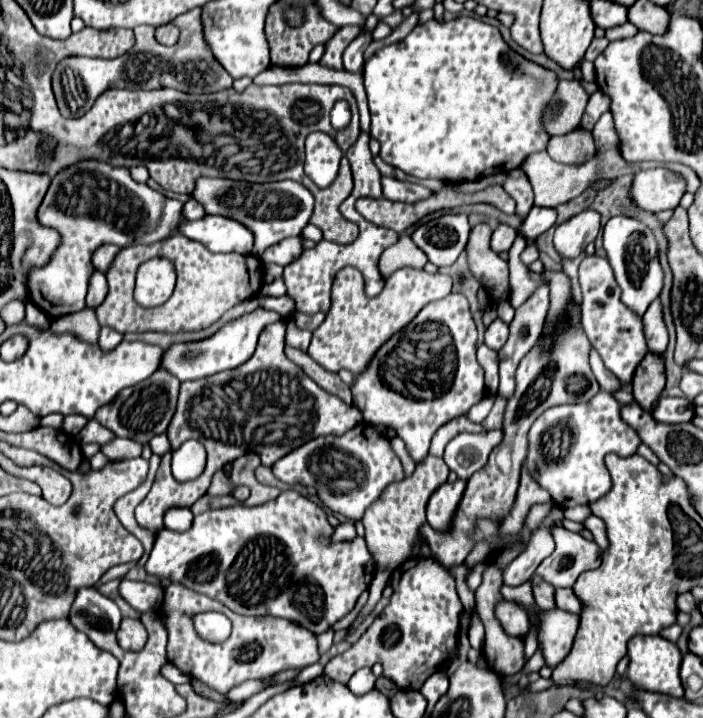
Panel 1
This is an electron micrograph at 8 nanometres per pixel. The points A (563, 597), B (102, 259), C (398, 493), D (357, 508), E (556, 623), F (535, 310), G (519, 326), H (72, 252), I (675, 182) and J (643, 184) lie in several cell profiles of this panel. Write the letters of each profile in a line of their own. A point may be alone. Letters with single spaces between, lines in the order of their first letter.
A
B
C
D
E
F G
H
I J

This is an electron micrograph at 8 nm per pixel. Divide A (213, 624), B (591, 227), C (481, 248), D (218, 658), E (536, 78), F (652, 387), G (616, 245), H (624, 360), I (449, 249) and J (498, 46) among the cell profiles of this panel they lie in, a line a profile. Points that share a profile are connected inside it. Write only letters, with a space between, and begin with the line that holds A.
A
B
C
D
E J
F
G
H
I

